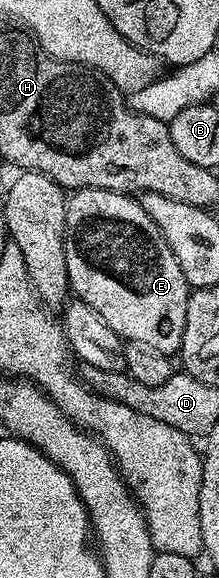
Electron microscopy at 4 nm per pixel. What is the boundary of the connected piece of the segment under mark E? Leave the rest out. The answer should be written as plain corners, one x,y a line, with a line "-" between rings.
89,187
76,190
67,199
67,231
65,232
65,264
69,272
70,293
89,308
93,308
117,332
131,342
140,341
157,348
163,354
174,355
183,342
185,308
189,287
173,248
153,224
138,197
118,190

